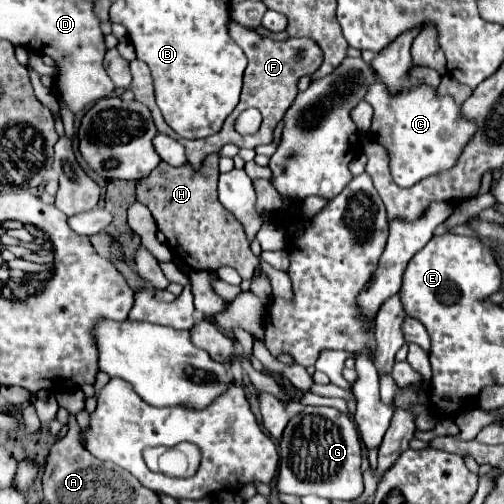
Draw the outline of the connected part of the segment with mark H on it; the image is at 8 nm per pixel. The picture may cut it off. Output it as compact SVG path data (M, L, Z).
M212 153L202 161L200 169L192 165L172 167L158 163L158 167L144 179L136 181L136 199L146 205L164 233L172 253L198 271L214 271L220 265L234 267L242 279L250 279L260 259L250 251L244 225L218 201L218 155Z

